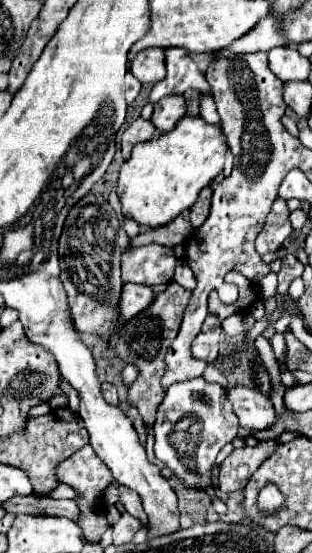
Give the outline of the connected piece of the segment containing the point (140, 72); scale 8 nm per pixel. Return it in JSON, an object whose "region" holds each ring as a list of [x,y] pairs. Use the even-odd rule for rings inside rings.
{"region":[[[162,48],[140,50],[132,58],[132,62],[130,62],[130,72],[142,84],[160,82],[164,78],[164,74],[166,74],[166,68],[164,68],[164,50]]]}

